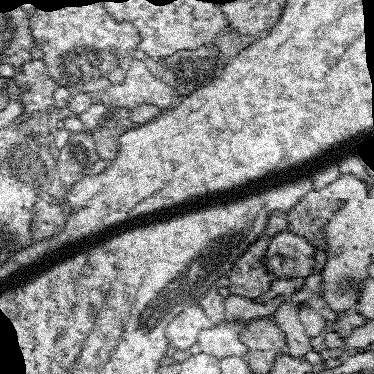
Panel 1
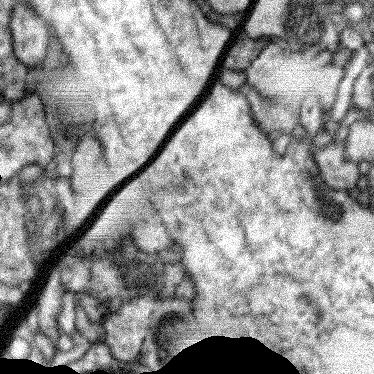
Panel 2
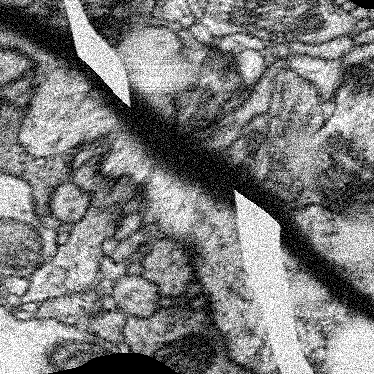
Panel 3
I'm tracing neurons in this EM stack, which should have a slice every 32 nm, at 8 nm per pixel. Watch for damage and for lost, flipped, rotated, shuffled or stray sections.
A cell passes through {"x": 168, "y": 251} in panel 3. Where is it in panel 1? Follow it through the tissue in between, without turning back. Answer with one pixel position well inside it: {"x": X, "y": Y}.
{"x": 182, "y": 332}

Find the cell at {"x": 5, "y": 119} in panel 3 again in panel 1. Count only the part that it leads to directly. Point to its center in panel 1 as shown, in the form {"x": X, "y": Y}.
{"x": 307, "y": 219}

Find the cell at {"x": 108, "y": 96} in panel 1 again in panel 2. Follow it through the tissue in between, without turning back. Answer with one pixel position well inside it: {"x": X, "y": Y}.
{"x": 88, "y": 152}

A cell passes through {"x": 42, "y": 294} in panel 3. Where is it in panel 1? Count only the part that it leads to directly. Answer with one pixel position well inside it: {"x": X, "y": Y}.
{"x": 248, "y": 277}

